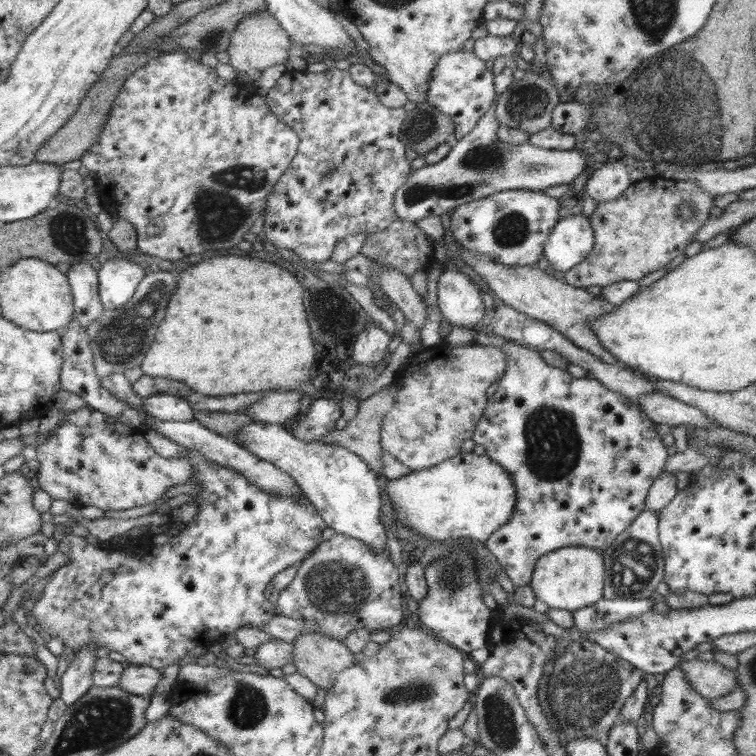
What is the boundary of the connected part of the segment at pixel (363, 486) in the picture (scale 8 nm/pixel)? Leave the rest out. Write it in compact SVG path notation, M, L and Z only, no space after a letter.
M255 422L240 428L239 437L245 443L243 448L258 455L261 459L275 463L279 468L287 471L302 488L302 492L318 509L326 526L333 528L337 533L341 533L353 538L362 540L365 544L371 545L376 551L387 549L387 532L385 526L381 524L381 508L383 508L383 498L381 498L381 486L379 486L378 474L358 455L343 446L335 444L323 444L321 442L301 443L299 439L291 434L281 425Z

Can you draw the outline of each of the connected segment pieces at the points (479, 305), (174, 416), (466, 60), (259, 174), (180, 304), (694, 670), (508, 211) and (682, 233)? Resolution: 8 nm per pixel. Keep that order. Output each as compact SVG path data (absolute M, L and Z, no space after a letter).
M443 269L437 283L437 294L437 306L445 320L453 326L471 328L489 317L481 289L460 271Z
M155 394L145 397L145 409L161 420L187 421L195 419L195 408L175 395Z
M473 50L455 51L442 56L438 66L434 68L426 101L453 119L456 131L452 136L452 143L467 136L492 109L498 98L495 84L496 75L485 66L485 61L482 57L478 57Z
M173 51L157 54L147 64L138 68L133 75L129 75L123 88L118 92L114 107L111 108L110 119L100 134L98 143L86 152L81 163L91 173L95 173L97 192L102 206L115 220L129 220L138 228L138 248L149 256L157 256L163 260L181 260L185 256L203 254L207 250L229 250L235 248L245 234L255 226L255 222L265 216L269 196L274 194L274 188L279 180L286 175L287 170L294 162L300 147L300 136L282 117L275 114L274 109L267 104L266 97L260 96L257 89L252 90L237 86L237 82L225 80L218 75L216 67L211 68L199 60L189 58L186 53Z
M238 255L216 256L202 260L194 265L191 264L190 267L180 272L178 287L175 289L173 296L171 296L171 304L169 304L169 312L165 316L165 322L161 322L159 330L155 333L155 340L149 347L148 355L143 359L141 367L144 375L175 381L181 380L193 391L207 396L229 396L279 389L284 391L301 391L308 397L324 399L327 394L325 392L318 392L311 382L317 348L315 348L315 340L311 336L313 332L311 332L311 326L307 322L307 312L305 312L305 304L303 304L305 302L303 300L303 292L306 289L301 288L302 281L297 280L297 278L289 269L261 260L257 255L254 258L253 255L249 257Z
M694 658L679 661L677 667L684 672L692 689L709 700L726 695L737 686L734 671L714 660L702 661Z
M507 189L454 208L450 228L454 238L469 250L480 252L510 267L537 266L541 248L554 228L559 202L539 190Z
M656 175L631 183L616 199L596 202L589 216L594 246L581 263L564 272L562 280L575 288L604 287L619 281L637 281L649 272L659 270L669 260L683 254L685 247L694 240L695 232L710 217L709 208L713 206L714 197L690 180L671 182Z

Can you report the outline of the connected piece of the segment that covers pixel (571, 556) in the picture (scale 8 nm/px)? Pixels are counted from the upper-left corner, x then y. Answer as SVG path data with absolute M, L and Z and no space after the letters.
M586 546L561 547L537 560L530 585L534 595L549 609L572 611L591 606L602 597L603 579L602 556L595 549Z

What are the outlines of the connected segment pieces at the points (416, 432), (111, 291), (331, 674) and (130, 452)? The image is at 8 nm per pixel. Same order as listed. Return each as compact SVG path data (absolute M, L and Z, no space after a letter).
M442 340L439 345L413 352L401 363L396 373L402 380L402 388L396 406L383 420L382 448L401 460L412 471L437 467L447 459L461 454L463 442L473 439L478 422L482 420L489 405L487 388L507 374L507 367L506 352L495 346L479 346L474 343L453 346Z
M125 259L105 260L103 264L99 262L97 267L99 294L107 309L121 308L129 303L148 274L141 264Z
M319 632L303 633L295 642L294 666L318 688L331 690L338 674L356 664L353 652L343 640Z
M88 405L66 414L65 421L56 429L34 439L36 459L40 462L36 470L38 484L54 499L66 500L71 505L80 503L85 506L95 506L104 512L129 510L157 502L167 492L167 488L175 484L185 484L196 473L192 462L190 464L176 463L175 460L163 458L155 452L150 442L146 440L144 429L140 430L123 424Z

